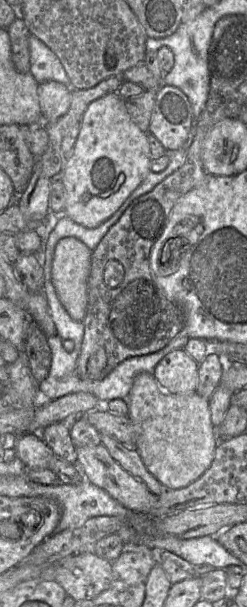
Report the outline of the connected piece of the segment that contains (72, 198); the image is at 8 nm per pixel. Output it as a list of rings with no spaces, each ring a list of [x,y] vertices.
[[[118,92],[108,93],[91,102],[85,110],[81,128],[72,153],[66,158],[60,172],[66,189],[64,215],[87,228],[95,228],[110,218],[142,183],[151,171],[152,154],[147,132],[142,131],[131,119],[125,100]]]

